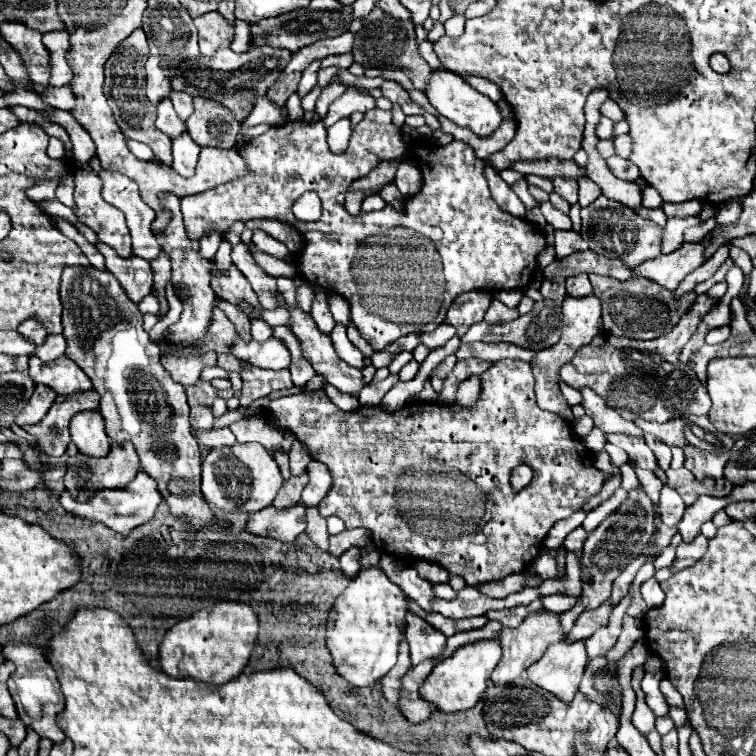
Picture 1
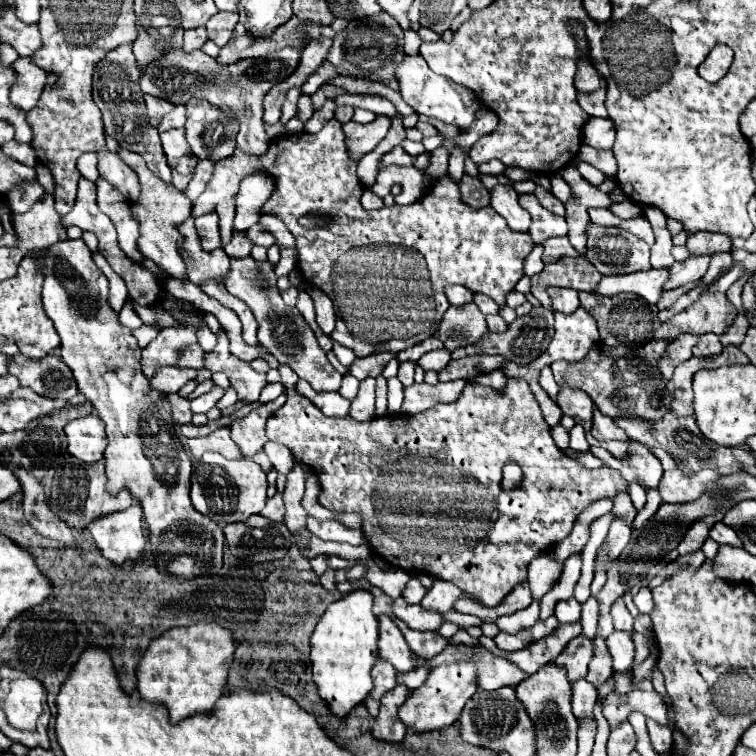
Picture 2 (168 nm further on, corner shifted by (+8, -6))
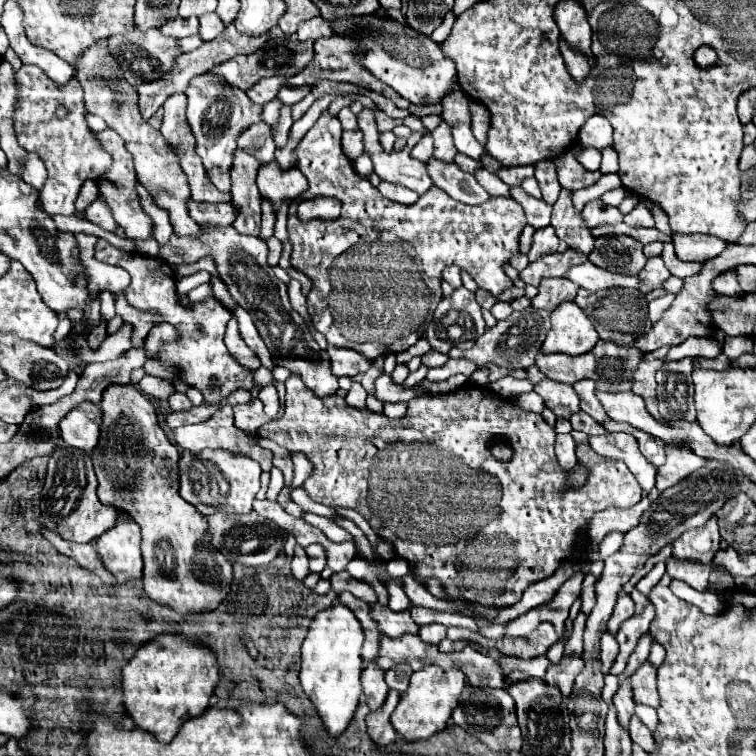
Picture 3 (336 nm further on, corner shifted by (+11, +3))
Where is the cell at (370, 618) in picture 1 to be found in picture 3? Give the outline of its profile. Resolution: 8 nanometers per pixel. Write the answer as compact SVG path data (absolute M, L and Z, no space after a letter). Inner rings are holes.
M345 604L329 606L329 610L321 610L317 618L313 618L307 638L301 646L301 686L303 692L313 700L319 714L323 716L325 728L329 734L341 734L361 698L361 672L363 672L363 646L365 634L361 622L355 618L353 610Z

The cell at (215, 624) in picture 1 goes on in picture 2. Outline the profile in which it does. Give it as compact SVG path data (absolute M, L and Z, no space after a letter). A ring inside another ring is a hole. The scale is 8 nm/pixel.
M196 623L190 627L176 627L168 629L164 635L152 639L146 653L142 655L138 667L136 667L136 689L140 691L140 697L148 703L160 703L168 709L170 723L178 723L186 717L192 717L196 713L212 711L214 703L222 697L226 687L228 669L234 659L236 645L232 643L232 635L224 631L218 623Z

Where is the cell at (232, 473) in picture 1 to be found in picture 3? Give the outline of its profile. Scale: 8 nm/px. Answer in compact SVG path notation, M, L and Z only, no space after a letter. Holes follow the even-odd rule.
M203 450L201 454L193 454L193 452L183 452L181 460L179 460L181 472L179 472L179 480L181 480L181 498L185 498L189 504L193 504L199 514L215 514L215 512L233 512L233 514L249 514L253 508L253 500L255 494L259 492L259 462L251 460L249 456L243 454L231 454L227 450ZM219 472L221 478L227 480L229 484L229 492L225 496L219 494L219 488L215 488L217 480L215 474Z

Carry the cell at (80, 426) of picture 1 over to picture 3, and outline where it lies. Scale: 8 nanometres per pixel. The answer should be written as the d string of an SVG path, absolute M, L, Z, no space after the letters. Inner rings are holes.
M81 402L59 422L59 430L69 446L89 454L99 442L101 408L93 402Z

